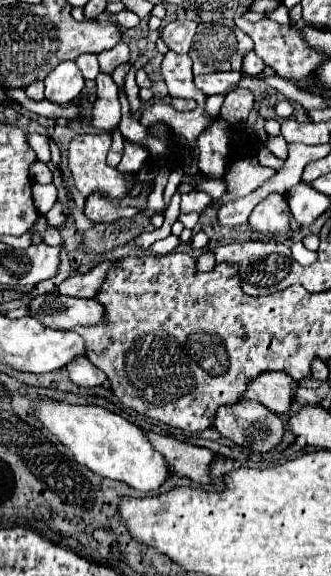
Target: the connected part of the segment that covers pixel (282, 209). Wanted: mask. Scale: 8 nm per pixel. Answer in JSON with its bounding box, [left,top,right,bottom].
[247,192,291,234]

